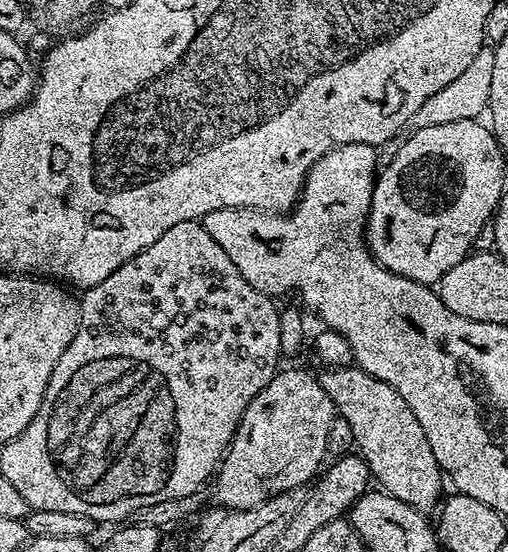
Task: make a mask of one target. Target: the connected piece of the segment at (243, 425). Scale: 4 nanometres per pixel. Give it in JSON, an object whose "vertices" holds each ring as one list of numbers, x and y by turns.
{"vertices":[[279,369,243,412,238,430,209,483,211,500,226,506,222,508,227,511,247,510,272,496,313,483,328,458,328,428,334,417,334,402,313,373]]}

